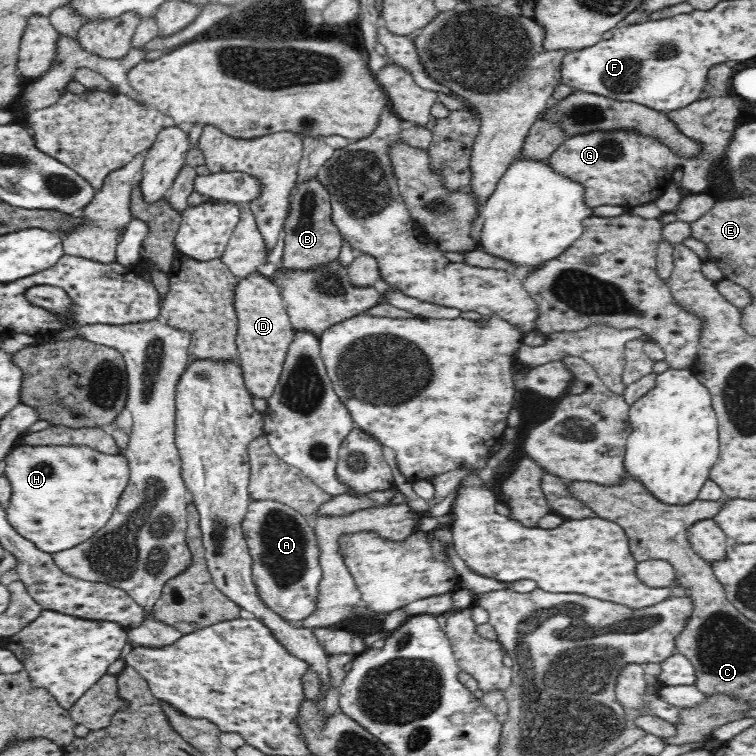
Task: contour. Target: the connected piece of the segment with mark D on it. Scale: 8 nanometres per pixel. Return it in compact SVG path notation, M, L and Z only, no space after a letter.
M259 272L246 278L239 278L234 290L234 308L238 315L238 334L236 337L238 364L242 369L244 384L253 397L265 398L274 392L279 383L284 360L296 330L292 326L287 307L279 288Z

